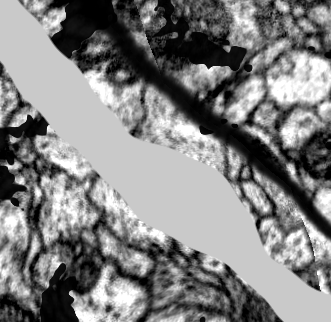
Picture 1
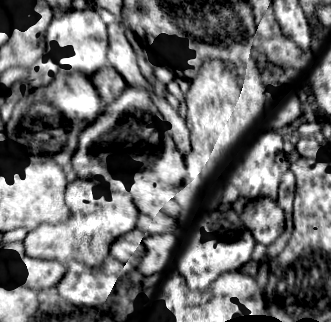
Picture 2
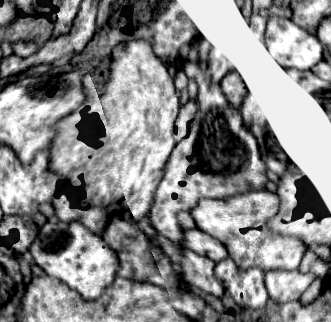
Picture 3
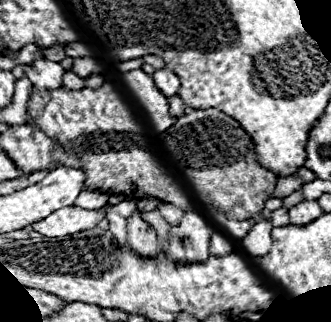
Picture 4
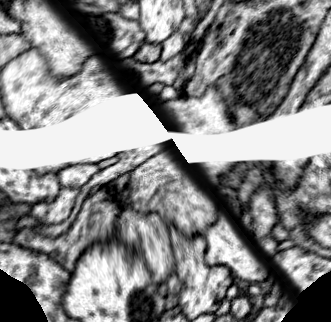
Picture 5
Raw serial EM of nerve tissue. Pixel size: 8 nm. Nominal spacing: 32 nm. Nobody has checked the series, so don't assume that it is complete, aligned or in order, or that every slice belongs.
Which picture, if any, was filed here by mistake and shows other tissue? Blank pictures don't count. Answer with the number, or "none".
4

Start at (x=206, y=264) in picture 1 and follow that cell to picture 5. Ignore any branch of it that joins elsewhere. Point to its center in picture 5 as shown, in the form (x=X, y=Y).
(x=59, y=210)

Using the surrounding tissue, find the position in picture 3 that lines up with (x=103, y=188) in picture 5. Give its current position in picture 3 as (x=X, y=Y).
(x=155, y=239)

